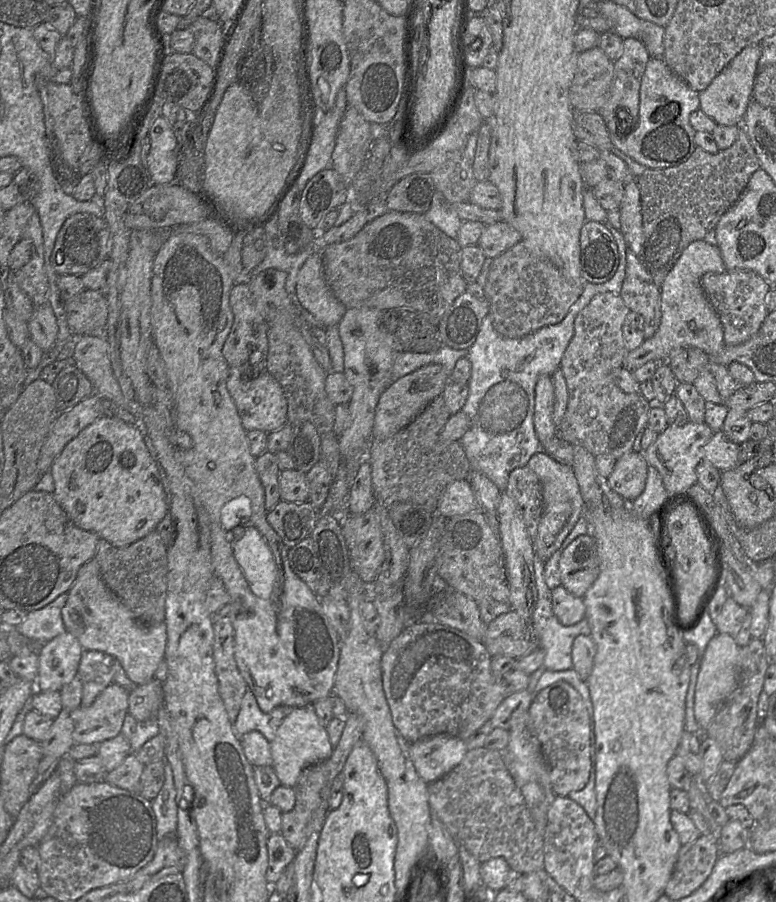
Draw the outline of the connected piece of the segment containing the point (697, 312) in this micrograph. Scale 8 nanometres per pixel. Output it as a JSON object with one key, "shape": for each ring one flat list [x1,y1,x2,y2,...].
{"shape":[[704,240,690,243,661,285,662,315,658,330,639,347,627,353,622,367,632,372,648,361,665,363,670,352,678,347,697,347,708,355,720,352,725,347,723,325,701,286,701,277,707,272,720,274,724,271,726,267,717,245]]}

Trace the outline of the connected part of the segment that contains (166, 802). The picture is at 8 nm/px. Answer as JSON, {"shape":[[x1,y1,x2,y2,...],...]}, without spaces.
{"shape":[[165,761,165,780,158,795,151,800,157,822,158,840,176,836,178,809,176,804,176,789,170,765]]}

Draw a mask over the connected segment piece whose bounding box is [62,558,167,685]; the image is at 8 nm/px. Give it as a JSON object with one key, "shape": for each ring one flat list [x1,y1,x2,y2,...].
{"shape":[[94,558,81,566,67,594,67,601,62,609,62,619,66,631,78,640,84,650,99,651,113,656,119,661,128,678,137,685,145,684,155,678,159,664,164,661,167,643,165,622,148,626,138,621,133,613,105,585,98,563]]}

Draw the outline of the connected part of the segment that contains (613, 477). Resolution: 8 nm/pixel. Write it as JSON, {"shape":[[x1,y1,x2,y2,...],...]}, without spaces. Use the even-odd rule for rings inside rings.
{"shape":[[631,450,617,459,613,472,607,478,608,486,626,502,632,502,645,488,648,467,643,453]]}

